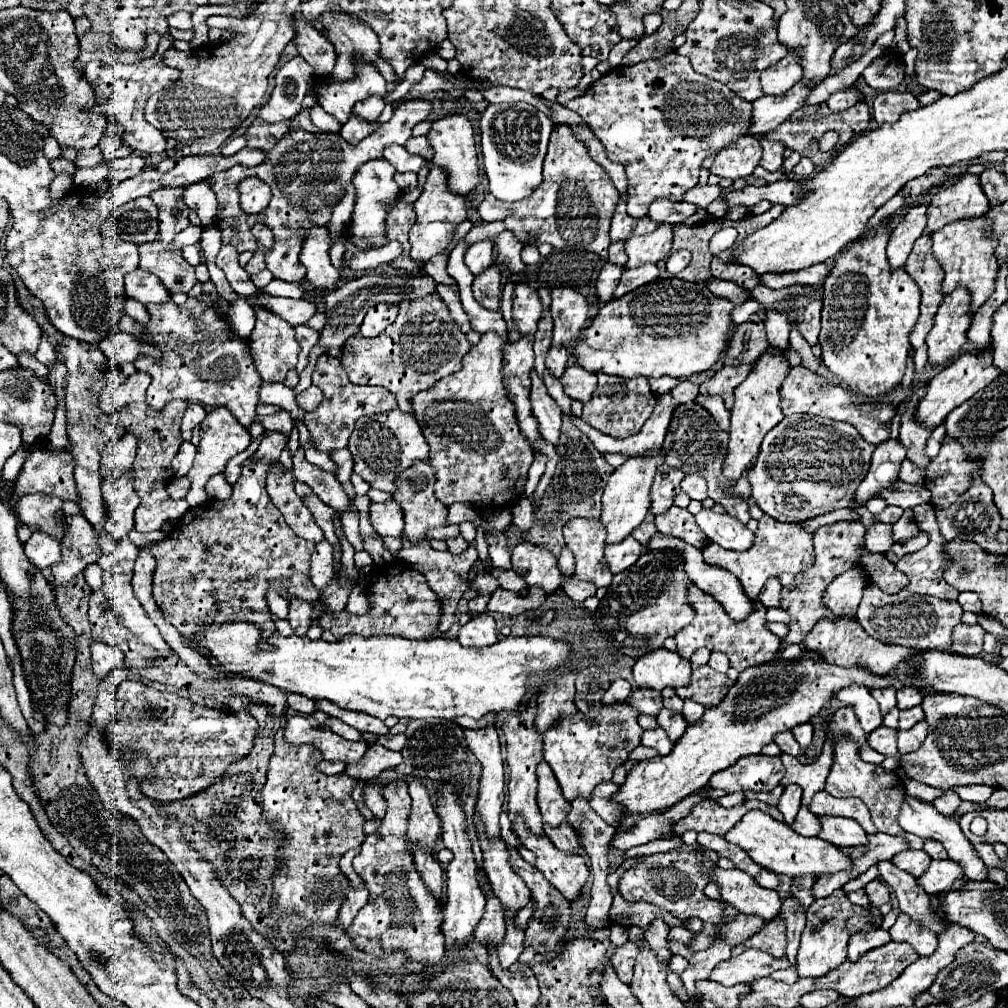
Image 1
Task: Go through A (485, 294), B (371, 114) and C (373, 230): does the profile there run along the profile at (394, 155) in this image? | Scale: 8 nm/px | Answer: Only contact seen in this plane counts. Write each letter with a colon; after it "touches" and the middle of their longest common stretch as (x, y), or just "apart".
A: apart
B: apart
C: touches (390, 163)

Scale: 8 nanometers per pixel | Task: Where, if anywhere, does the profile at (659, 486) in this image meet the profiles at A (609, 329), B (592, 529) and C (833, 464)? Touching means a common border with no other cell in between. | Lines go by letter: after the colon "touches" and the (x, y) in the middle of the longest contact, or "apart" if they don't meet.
A: apart
B: apart
C: apart

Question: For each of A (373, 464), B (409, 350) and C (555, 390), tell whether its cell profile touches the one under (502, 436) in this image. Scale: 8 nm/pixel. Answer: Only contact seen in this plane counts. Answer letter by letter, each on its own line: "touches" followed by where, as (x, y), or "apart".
A: touches (422, 433)
B: touches (439, 380)
C: apart

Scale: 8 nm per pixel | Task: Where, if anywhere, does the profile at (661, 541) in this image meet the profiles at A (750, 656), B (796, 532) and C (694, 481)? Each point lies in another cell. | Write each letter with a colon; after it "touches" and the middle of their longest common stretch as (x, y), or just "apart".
A: touches (723, 606)
B: touches (726, 571)
C: apart

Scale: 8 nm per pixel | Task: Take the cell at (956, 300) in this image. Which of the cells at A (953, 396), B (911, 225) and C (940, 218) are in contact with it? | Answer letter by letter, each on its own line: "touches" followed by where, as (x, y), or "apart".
A: touches (956, 356)
B: apart
C: apart

